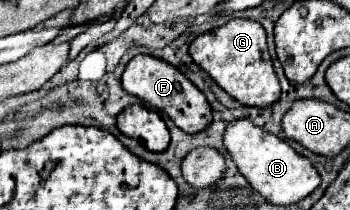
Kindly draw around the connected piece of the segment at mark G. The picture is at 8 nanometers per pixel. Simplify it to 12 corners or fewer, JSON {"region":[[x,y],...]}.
{"region":[[255,20],[201,34],[191,58],[239,104],[269,108],[281,84]]}

